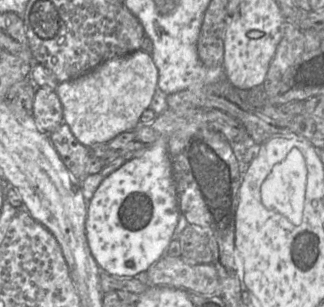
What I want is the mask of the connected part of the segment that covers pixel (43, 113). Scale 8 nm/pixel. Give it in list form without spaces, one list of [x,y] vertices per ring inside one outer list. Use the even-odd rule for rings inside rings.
[[[37,87],[30,112],[38,127],[47,134],[55,131],[63,121],[63,108],[55,90]]]

